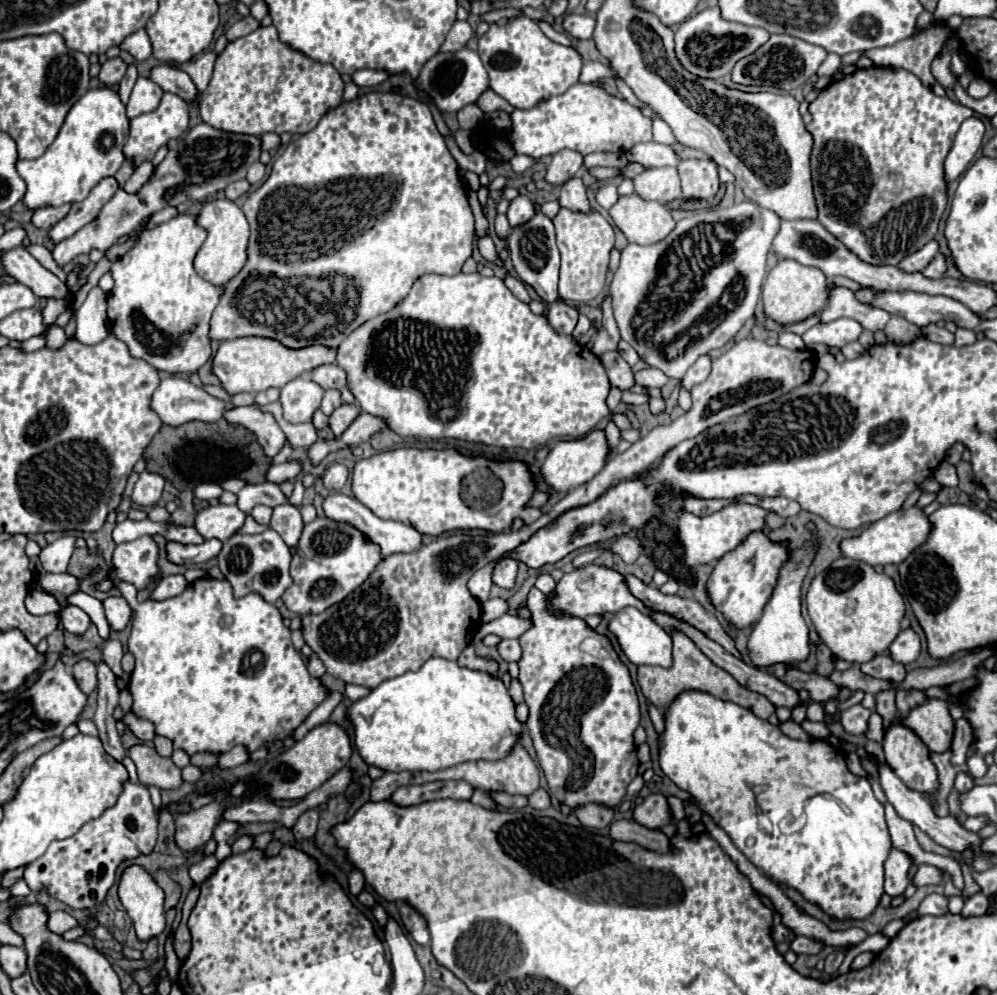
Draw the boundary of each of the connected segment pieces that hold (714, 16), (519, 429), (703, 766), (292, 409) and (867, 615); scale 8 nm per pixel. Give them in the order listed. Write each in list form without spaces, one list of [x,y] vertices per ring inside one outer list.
[[[704,8],[698,14],[684,20],[676,30],[676,58],[680,64],[694,76],[718,80],[730,74],[730,68],[742,58],[754,52],[754,48],[762,46],[768,40],[768,32],[764,28],[750,28],[738,22],[728,22],[720,18],[718,8]]]
[[[424,274],[418,278],[410,290],[410,294],[396,304],[390,312],[384,312],[362,326],[358,326],[340,346],[338,346],[338,364],[348,372],[350,390],[354,392],[362,410],[386,418],[390,430],[400,436],[420,436],[420,438],[462,438],[470,442],[482,442],[486,446],[520,446],[520,448],[540,448],[548,444],[552,438],[570,436],[580,438],[594,430],[594,426],[610,414],[606,406],[606,396],[610,390],[608,376],[600,364],[600,360],[586,348],[572,340],[572,336],[558,336],[550,324],[546,324],[546,316],[536,316],[530,308],[520,302],[500,278],[484,278],[482,274],[456,274],[456,276],[440,276],[440,274]]]
[[[682,692],[674,704],[670,706],[666,718],[666,730],[660,740],[660,768],[662,772],[682,790],[690,792],[700,808],[712,816],[712,820],[730,836],[734,846],[758,868],[762,870],[772,882],[784,884],[788,888],[794,888],[802,894],[804,900],[820,906],[830,918],[834,920],[866,920],[872,916],[876,906],[880,904],[880,898],[884,894],[884,862],[890,854],[890,834],[888,824],[884,818],[884,804],[880,804],[872,792],[872,784],[868,778],[854,776],[848,766],[844,752],[822,742],[822,740],[792,740],[786,734],[782,734],[776,726],[772,726],[768,720],[756,718],[748,708],[742,708],[734,702],[724,702],[720,698],[714,698],[706,692]]]
[[[298,376],[282,388],[280,404],[284,408],[284,420],[292,424],[310,422],[318,410],[324,390],[308,376]]]
[[[838,558],[828,570],[820,572],[806,594],[808,616],[836,658],[862,664],[882,654],[898,636],[900,622],[904,618],[904,600],[898,594],[894,580],[882,572],[876,572],[870,564]]]

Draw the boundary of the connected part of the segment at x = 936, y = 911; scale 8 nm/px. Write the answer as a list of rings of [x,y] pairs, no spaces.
[[[928,894],[922,904],[918,906],[918,914],[932,914],[932,916],[942,916],[948,912],[948,898],[944,894]]]

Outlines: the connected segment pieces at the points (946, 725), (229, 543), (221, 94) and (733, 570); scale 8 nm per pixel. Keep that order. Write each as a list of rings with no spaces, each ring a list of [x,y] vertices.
[[[930,698],[926,704],[910,710],[904,722],[920,736],[930,752],[942,754],[950,750],[954,738],[954,720],[944,700]]]
[[[268,528],[262,534],[254,534],[254,536],[234,534],[222,544],[222,550],[218,554],[218,566],[222,574],[226,576],[226,580],[232,584],[234,598],[242,598],[250,592],[258,592],[266,602],[272,602],[272,604],[290,586],[290,580],[292,580],[290,560],[292,560],[290,548],[280,538],[280,534],[274,532],[272,528]]]
[[[260,26],[252,34],[230,42],[226,50],[218,54],[214,76],[202,94],[200,116],[206,124],[234,134],[252,134],[252,136],[260,136],[264,132],[306,134],[316,128],[318,120],[330,108],[336,108],[342,102],[342,90],[344,82],[330,64],[314,62],[306,54],[286,48],[286,44],[278,40],[278,32],[274,26],[266,28]]]
[[[756,530],[746,536],[746,540],[726,552],[714,566],[714,572],[708,580],[708,596],[712,604],[736,626],[736,628],[746,628],[762,616],[762,608],[768,604],[774,584],[778,584],[780,568],[786,564],[790,558],[790,544],[788,540],[782,542],[772,542],[768,534]]]

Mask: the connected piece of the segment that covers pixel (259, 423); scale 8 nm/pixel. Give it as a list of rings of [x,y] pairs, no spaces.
[[[258,404],[236,406],[232,410],[226,410],[224,418],[232,424],[242,424],[248,430],[252,430],[258,442],[262,444],[266,456],[276,456],[286,442],[286,436],[282,434],[274,416],[270,412],[262,412]]]

